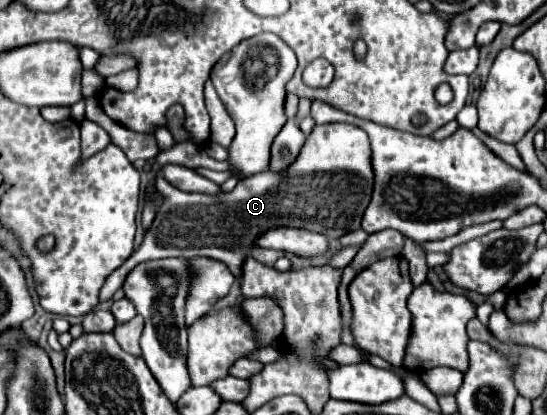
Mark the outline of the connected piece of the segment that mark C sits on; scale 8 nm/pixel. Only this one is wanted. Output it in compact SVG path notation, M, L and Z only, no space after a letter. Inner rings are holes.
M349 123L315 125L307 137L297 161L281 171L263 171L237 183L231 193L201 195L185 193L169 185L161 173L155 181L163 201L157 215L145 233L137 251L105 281L99 301L107 301L125 283L125 277L133 267L143 261L163 257L211 257L223 261L235 277L241 277L241 263L249 255L253 241L269 227L289 225L305 227L315 233L323 233L329 239L339 239L349 231L361 227L361 217L369 205L373 193L373 165L369 137L363 129ZM287 207L299 207L301 217L287 217Z

